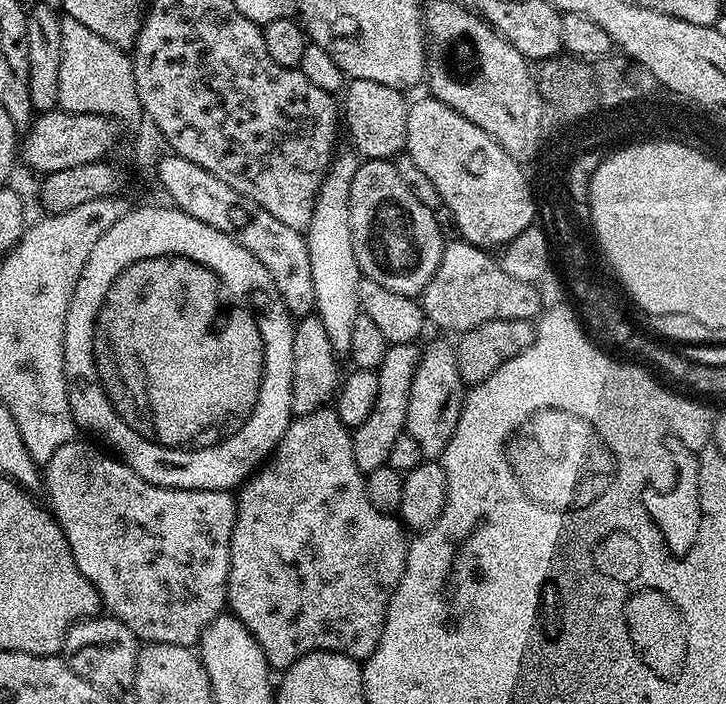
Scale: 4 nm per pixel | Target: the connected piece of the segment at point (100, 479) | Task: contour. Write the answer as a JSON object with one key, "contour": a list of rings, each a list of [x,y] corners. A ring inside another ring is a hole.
{"contour":[[[79,438],[65,440],[64,444],[58,446],[54,454],[48,457],[47,464],[42,468],[42,488],[43,491],[48,491],[47,503],[50,505],[52,515],[56,517],[56,523],[64,531],[64,537],[68,539],[68,545],[74,554],[74,562],[80,573],[94,586],[94,590],[100,596],[101,605],[105,609],[109,608],[112,611],[109,613],[115,619],[122,621],[136,635],[137,641],[183,648],[199,645],[204,627],[214,622],[214,618],[225,611],[228,603],[228,571],[232,553],[232,531],[236,525],[237,497],[231,491],[211,492],[193,488],[164,488],[160,484],[151,484],[149,480],[143,480],[129,464],[107,451],[104,452],[99,452],[92,444],[83,444]]]}

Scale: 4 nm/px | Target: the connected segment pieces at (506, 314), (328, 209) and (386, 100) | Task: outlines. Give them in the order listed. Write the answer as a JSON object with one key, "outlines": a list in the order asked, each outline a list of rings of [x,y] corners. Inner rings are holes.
{"outlines":[[[[459,238],[449,239],[442,250],[438,270],[426,282],[418,299],[429,325],[437,324],[444,332],[463,334],[495,320],[532,320],[539,317],[540,292],[536,284],[518,282],[502,270],[499,259],[483,248]]],[[[337,151],[332,157],[332,164],[316,195],[314,214],[306,229],[310,274],[314,277],[314,312],[319,316],[322,326],[326,326],[332,351],[340,358],[348,356],[354,318],[360,315],[358,282],[362,279],[360,267],[354,258],[354,242],[350,234],[350,182],[360,169],[362,160],[355,151],[347,151]]],[[[352,80],[342,92],[342,124],[346,129],[346,136],[352,139],[351,147],[364,160],[392,160],[405,151],[408,142],[408,110],[410,100],[407,100],[405,93],[399,88],[382,86],[382,82],[366,82],[365,80]]]]}

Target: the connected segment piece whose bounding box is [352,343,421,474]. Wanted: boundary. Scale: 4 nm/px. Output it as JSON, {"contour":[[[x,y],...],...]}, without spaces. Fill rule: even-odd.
{"contour":[[[415,343],[391,345],[387,354],[384,355],[384,361],[375,373],[374,389],[376,388],[377,404],[371,405],[366,419],[357,423],[360,425],[352,432],[354,462],[365,474],[387,465],[390,446],[394,446],[394,438],[398,438],[398,434],[405,431],[404,419],[410,394],[410,382],[414,376],[416,363],[420,361],[421,349],[416,347]]]}

